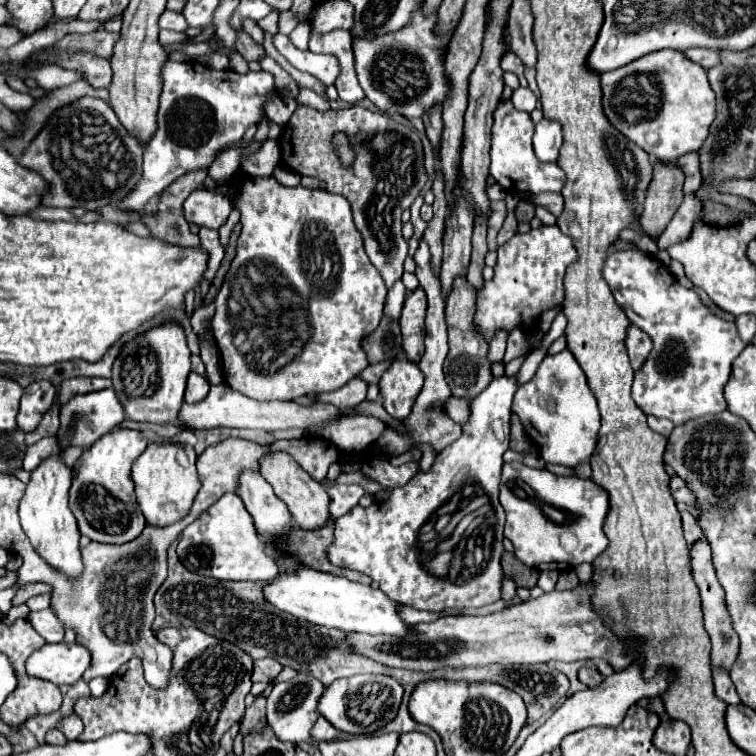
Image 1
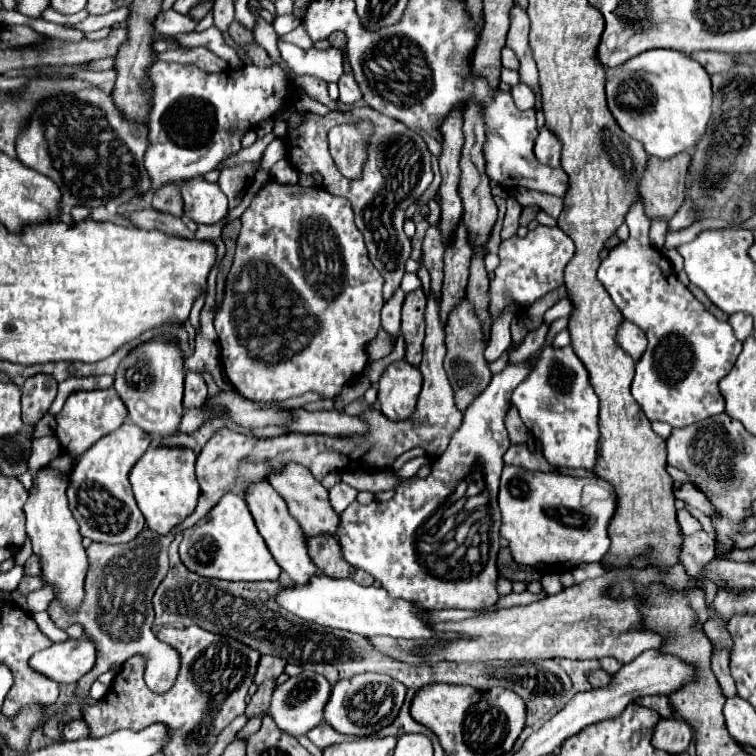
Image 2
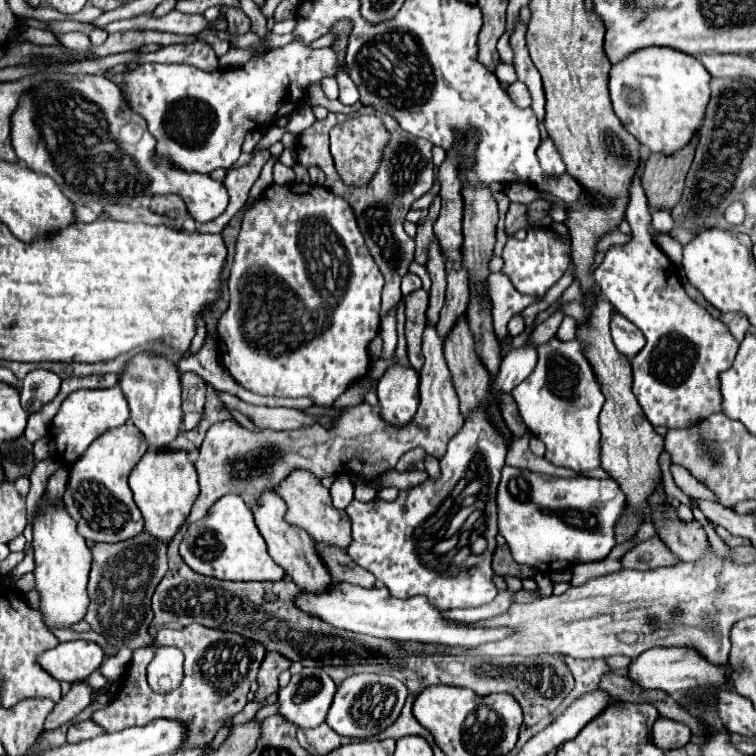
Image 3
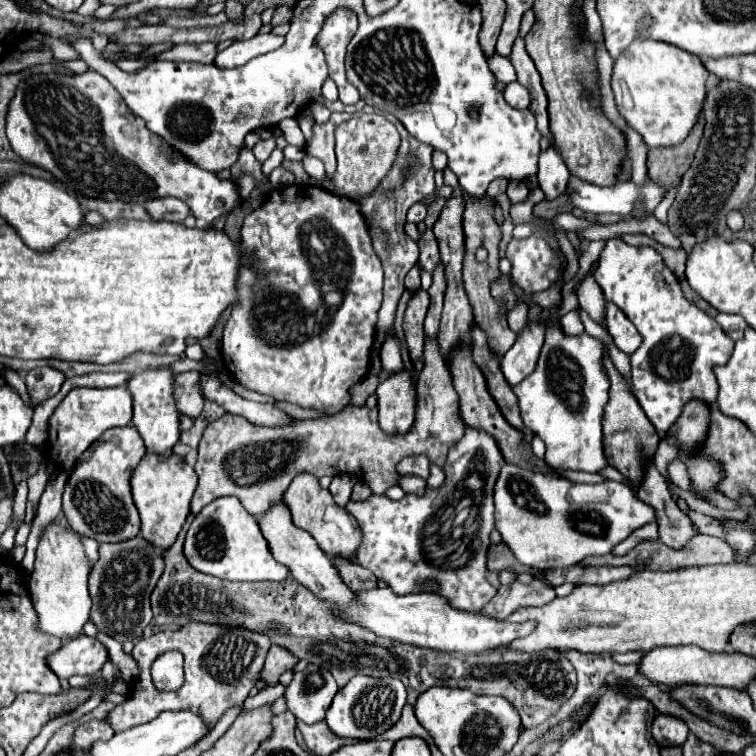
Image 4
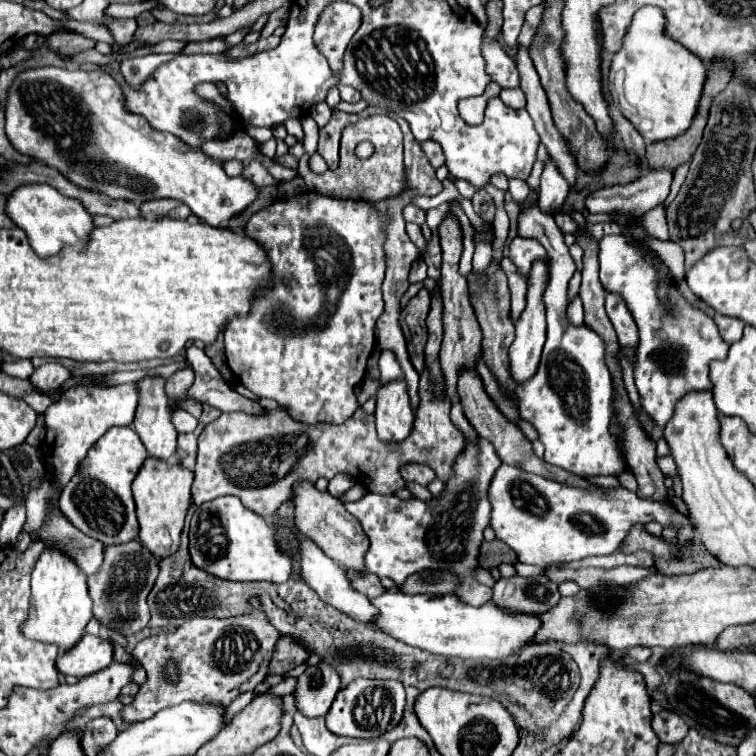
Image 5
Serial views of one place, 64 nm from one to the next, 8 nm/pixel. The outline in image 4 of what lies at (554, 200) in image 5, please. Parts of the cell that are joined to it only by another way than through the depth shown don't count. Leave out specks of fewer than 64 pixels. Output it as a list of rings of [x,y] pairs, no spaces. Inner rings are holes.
[[[548,146],[544,152],[540,152],[538,182],[546,194],[546,200],[558,198],[564,192],[568,178],[570,178],[570,172],[554,146]]]

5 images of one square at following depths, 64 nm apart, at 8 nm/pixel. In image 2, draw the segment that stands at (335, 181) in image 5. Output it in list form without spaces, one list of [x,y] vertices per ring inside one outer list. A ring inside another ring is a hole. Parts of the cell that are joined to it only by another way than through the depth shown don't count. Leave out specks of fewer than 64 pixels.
[[[370,122],[344,124],[334,126],[330,130],[330,154],[338,166],[338,170],[346,178],[360,178],[362,164],[366,162],[366,138],[372,136]]]

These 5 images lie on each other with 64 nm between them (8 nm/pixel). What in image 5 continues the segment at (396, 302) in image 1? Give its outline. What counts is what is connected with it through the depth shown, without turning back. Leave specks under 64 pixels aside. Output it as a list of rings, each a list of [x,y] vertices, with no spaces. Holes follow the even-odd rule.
[[[386,350],[380,354],[380,384],[388,384],[392,380],[398,380],[402,378],[402,370],[400,370],[400,364],[396,362],[396,356],[392,354],[392,350]]]

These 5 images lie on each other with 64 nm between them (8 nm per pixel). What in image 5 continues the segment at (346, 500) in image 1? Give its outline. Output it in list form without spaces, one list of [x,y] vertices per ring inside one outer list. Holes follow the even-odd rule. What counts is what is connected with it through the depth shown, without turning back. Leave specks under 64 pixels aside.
[[[336,474],[328,483],[328,492],[336,498],[340,498],[344,492],[348,492],[356,483],[356,480],[347,474]]]

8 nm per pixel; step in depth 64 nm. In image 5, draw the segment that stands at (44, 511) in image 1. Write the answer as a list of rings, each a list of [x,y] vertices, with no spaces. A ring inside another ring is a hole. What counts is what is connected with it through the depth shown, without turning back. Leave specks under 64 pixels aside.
[[[46,546],[32,570],[32,596],[30,596],[30,618],[22,626],[22,632],[32,638],[32,640],[42,640],[42,642],[52,642],[64,652],[70,648],[74,642],[78,642],[84,636],[84,628],[92,618],[92,600],[88,596],[88,586],[86,586],[86,574],[80,574],[80,568],[68,554],[60,554],[54,546]]]

